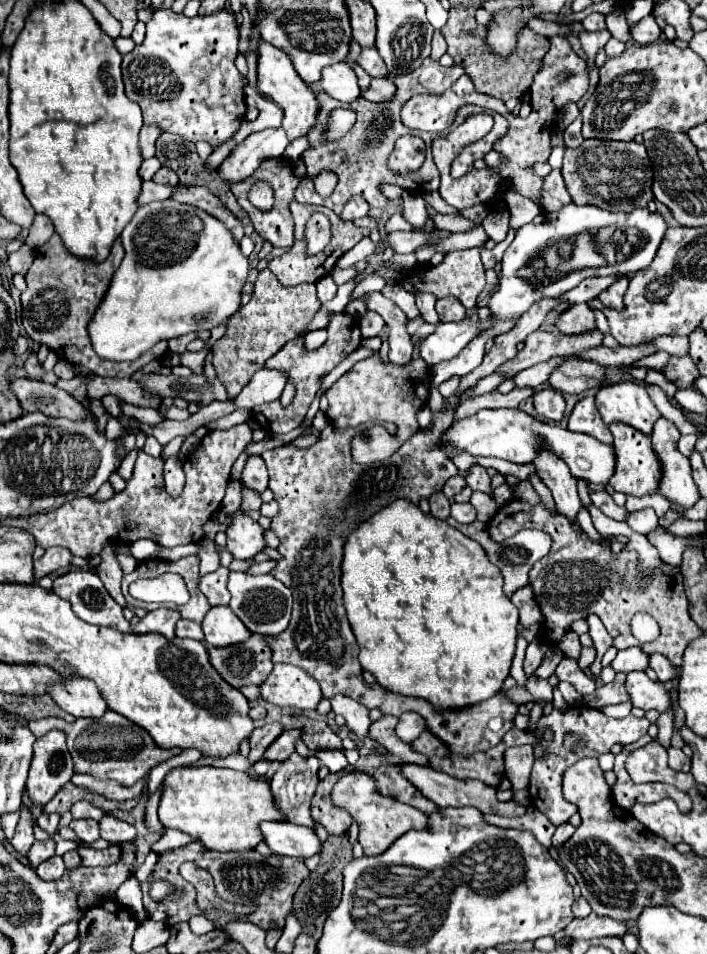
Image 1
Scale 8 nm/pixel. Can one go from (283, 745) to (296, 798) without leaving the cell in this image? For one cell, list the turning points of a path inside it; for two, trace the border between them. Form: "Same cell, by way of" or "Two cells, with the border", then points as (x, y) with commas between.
Two cells, with the border (282, 762), (286, 760), (286, 758), (289, 758), (292, 754), (294, 754), (295, 751)

